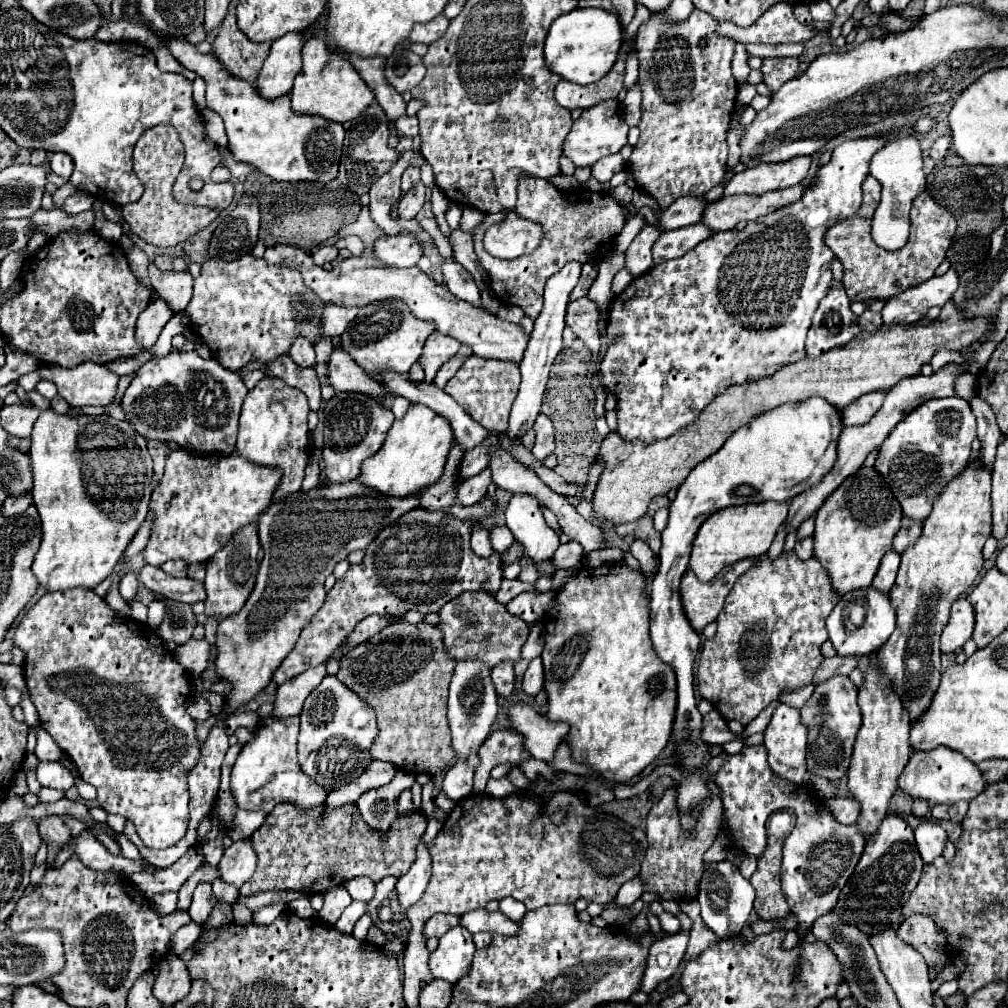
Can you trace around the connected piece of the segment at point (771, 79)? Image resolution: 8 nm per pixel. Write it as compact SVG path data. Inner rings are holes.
M773 57L773 59L763 59L761 67L765 75L765 83L777 91L781 85L785 85L789 79L793 79L799 71L799 59L797 57Z

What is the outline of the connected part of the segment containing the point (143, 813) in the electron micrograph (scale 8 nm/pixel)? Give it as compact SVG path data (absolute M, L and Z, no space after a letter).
M69 589L69 593L45 593L21 619L21 623L15 629L13 641L15 641L15 647L19 647L25 653L23 673L25 673L31 701L37 707L41 727L55 739L59 749L71 757L81 779L97 789L97 801L101 803L101 807L109 813L129 817L135 823L137 835L141 837L141 841L151 849L165 849L165 847L171 847L177 841L181 841L185 837L187 825L189 825L187 771L197 763L201 743L195 737L195 721L189 717L189 713L183 707L193 691L191 675L187 671L183 671L183 667L173 659L171 651L167 655L167 649L165 649L161 637L157 637L157 631L151 629L147 623L139 623L139 621L121 617L105 603L105 599L101 599L99 595L95 595L89 589Z

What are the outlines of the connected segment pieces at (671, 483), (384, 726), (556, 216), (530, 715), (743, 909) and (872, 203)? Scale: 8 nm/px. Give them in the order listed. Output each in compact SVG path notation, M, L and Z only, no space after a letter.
M947 301L937 319L923 317L909 325L881 325L875 333L859 333L849 345L829 349L829 353L815 359L805 357L793 365L785 365L771 377L751 381L749 385L733 385L733 389L725 389L725 393L717 395L705 407L697 425L689 425L689 429L681 429L681 433L665 441L655 441L655 445L625 445L619 433L609 433L597 451L597 461L603 465L603 471L593 491L593 513L599 521L611 523L611 527L637 521L647 513L651 499L667 495L671 489L679 489L687 475L701 461L719 451L733 431L751 423L751 419L765 411L813 395L825 397L827 401L833 401L837 409L843 409L873 389L889 389L905 377L919 375L921 365L929 363L937 349L961 351L965 345L981 339L985 329L987 319L961 317L955 305Z
M395 623L375 639L351 645L341 659L337 679L377 713L379 733L369 755L419 775L439 775L453 761L447 725L447 691L455 665L441 649L441 633L427 623Z
M519 175L519 185L517 185L517 205L515 211L521 217L527 217L531 221L539 221L545 229L545 237L541 243L547 243L537 247L535 253L517 257L513 261L497 259L489 255L483 247L483 235L489 229L489 225L497 225L503 221L503 213L489 213L485 221L481 223L479 231L473 235L475 241L475 253L477 259L481 261L483 269L487 271L491 291L505 303L505 305L517 305L521 307L531 319L537 319L543 307L543 287L547 279L557 273L565 263L569 261L591 261L591 253L595 251L597 245L613 241L625 225L625 215L623 207L615 203L607 193L591 193L591 191L581 191L581 201L573 201L573 197L565 195L559 191L553 183L533 177L533 175Z
M513 705L509 709L513 729L525 735L525 747L535 759L551 761L563 735L569 731L565 723L553 723L535 713L533 707Z
M717 861L717 863L705 865L701 883L699 883L697 901L701 905L701 917L703 917L705 925L715 935L719 935L719 937L739 935L753 909L753 899L755 899L755 891L751 887L749 879L745 879L735 865L731 865L727 861Z
M871 175L863 181L863 203L857 211L857 217L849 221L833 225L825 233L827 247L835 253L835 257L843 263L843 287L849 293L851 301L865 301L865 299L889 299L913 285L919 285L935 275L935 269L945 259L949 243L955 233L955 217L939 207L927 193L921 193L913 199L911 207L911 235L905 247L897 251L885 251L875 245L871 239L871 217L879 203L881 185Z

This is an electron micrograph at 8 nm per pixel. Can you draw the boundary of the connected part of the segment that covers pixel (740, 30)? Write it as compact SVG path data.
M777 1L751 27L739 27L731 21L723 21L719 23L717 33L739 43L803 43L811 39L817 29L813 23L801 25L793 17L791 3Z

